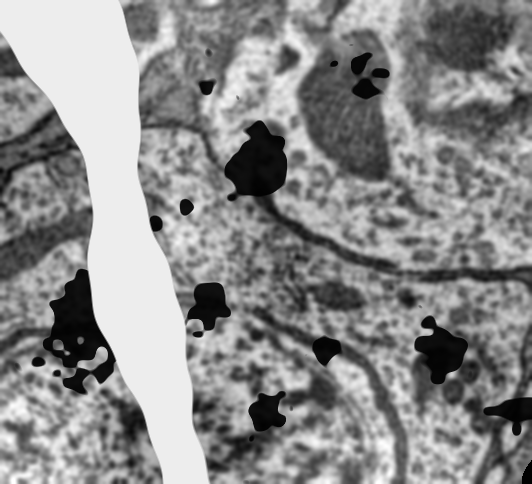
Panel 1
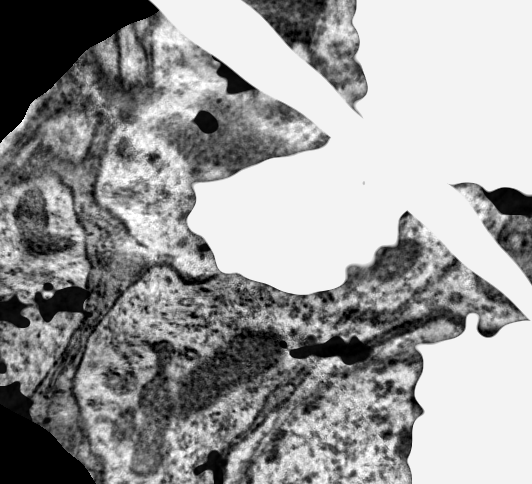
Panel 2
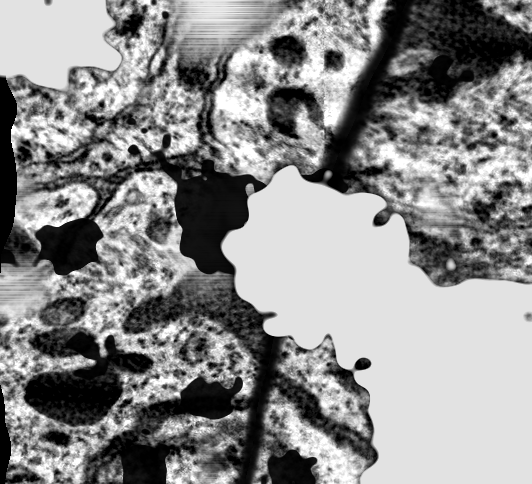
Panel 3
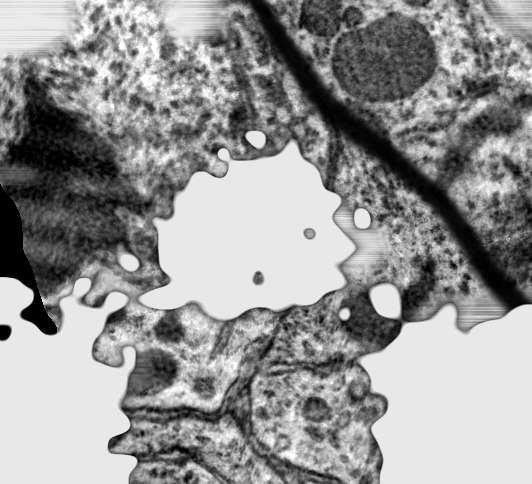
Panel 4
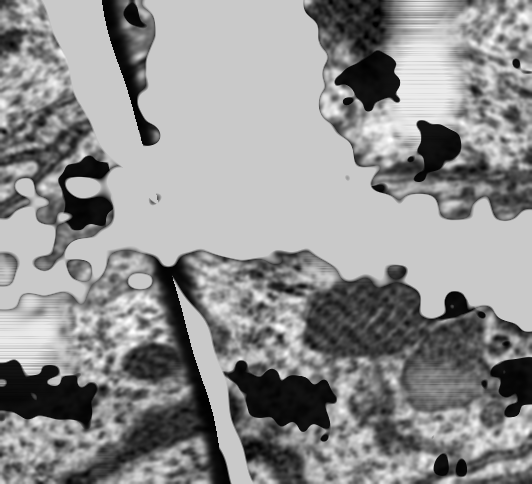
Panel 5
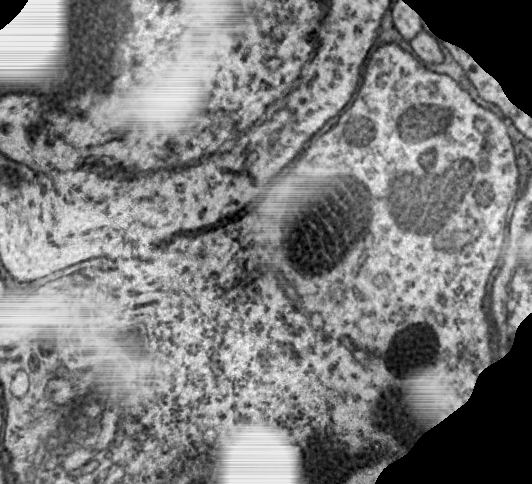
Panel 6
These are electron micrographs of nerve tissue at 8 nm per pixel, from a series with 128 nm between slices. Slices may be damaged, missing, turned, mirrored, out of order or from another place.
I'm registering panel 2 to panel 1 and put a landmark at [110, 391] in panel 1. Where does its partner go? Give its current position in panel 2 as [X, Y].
[316, 447]

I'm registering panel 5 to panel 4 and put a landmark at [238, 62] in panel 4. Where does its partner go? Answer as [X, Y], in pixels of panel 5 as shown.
[501, 169]

